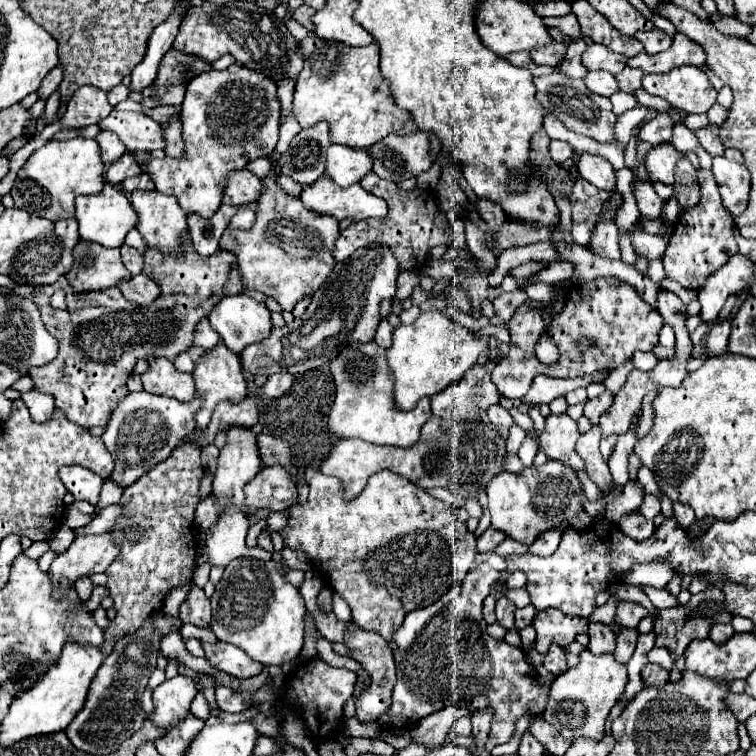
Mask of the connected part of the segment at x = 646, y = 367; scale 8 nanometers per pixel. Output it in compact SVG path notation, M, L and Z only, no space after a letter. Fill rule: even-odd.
M635 352L633 358L631 358L631 362L633 362L633 368L637 368L641 372L651 372L657 366L657 358L653 356L653 352L647 352L647 354Z

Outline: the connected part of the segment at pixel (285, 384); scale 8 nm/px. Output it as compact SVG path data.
M273 374L269 376L267 384L259 390L259 396L261 398L277 398L277 396L283 396L291 390L293 386L293 376L291 374Z

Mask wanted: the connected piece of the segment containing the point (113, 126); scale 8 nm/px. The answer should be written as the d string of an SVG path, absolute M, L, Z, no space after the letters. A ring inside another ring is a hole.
M111 112L99 122L99 128L115 132L131 152L153 152L165 148L161 126L139 112Z

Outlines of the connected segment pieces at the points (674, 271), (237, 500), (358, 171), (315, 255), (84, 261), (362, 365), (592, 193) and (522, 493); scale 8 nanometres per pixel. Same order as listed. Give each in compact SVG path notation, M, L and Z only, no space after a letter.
M701 172L699 186L701 186L699 204L681 212L675 232L663 254L663 266L665 266L667 278L671 278L671 280L679 282L683 288L691 288L691 290L699 288L701 282L705 282L713 272L719 270L719 266L723 266L733 254L737 254L733 226L731 226L727 210L721 204L719 188L715 186L713 174Z
M227 428L227 442L221 448L219 454L219 466L215 472L215 480L213 480L213 494L217 496L229 496L231 502L225 504L223 508L239 508L243 510L247 516L253 516L255 512L247 510L245 506L245 494L243 494L243 486L255 478L255 474L261 470L261 456L259 456L259 448L257 448L257 436L249 430L249 428Z
M331 144L329 146L329 154L327 154L327 176L333 176L333 180L347 188L351 184L361 182L361 178L371 172L373 168L373 160L371 154L365 150L357 150L357 148L347 148L347 146L339 146L339 144Z
M271 170L261 180L263 196L259 200L259 216L255 224L247 230L235 230L227 228L227 232L221 238L221 248L231 250L239 258L239 270L243 276L243 284L247 290L259 290L265 296L271 296L279 302L283 310L293 310L293 306L305 298L307 294L315 292L329 276L333 268L333 248L335 240L339 238L339 222L333 216L317 214L303 206L299 198L291 198L279 184L277 184L277 172Z
M81 240L73 250L73 266L65 274L75 294L105 290L117 286L121 280L129 280L131 274L125 270L119 250L103 248L95 242Z
M355 342L345 348L335 360L331 360L331 374L337 388L337 396L327 420L331 434L337 438L361 438L371 444L399 448L411 448L419 440L421 426L431 418L431 400L423 398L411 412L401 412L391 404L393 380L383 348L379 348L375 342Z
M581 178L575 182L571 190L571 220L573 220L573 240L577 244L587 246L591 240L591 232L595 228L595 220L599 212L603 210L605 200L611 196L611 192L603 194L589 182L583 182Z
M547 462L543 466L531 466L523 468L521 472L501 472L487 484L487 496L489 496L489 514L491 514L491 526L495 530L505 532L509 538L533 544L539 532L559 526L561 520L573 520L579 510L579 482L577 474L569 470L569 466L563 466L561 462Z

